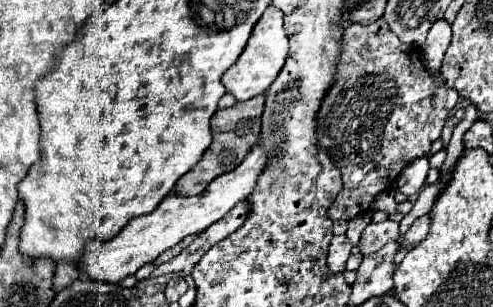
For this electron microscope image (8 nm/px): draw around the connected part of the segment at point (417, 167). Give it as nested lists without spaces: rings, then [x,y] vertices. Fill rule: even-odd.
[[[422,156],[422,158],[416,158],[412,160],[404,170],[402,174],[398,176],[396,180],[396,190],[406,194],[408,198],[412,198],[414,194],[418,194],[422,190],[422,186],[426,184],[426,174],[428,174],[430,166],[428,166],[428,158]]]

